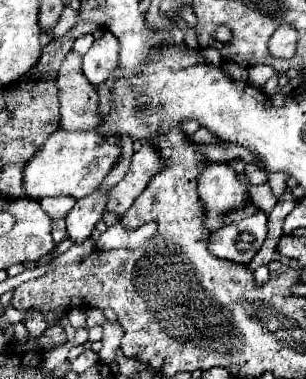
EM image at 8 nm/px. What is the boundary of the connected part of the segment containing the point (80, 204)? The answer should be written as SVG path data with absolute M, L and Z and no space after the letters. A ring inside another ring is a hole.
M99 187L94 194L76 200L72 212L66 216L68 238L72 238L74 242L84 242L92 234L96 222L102 218L102 212L106 210L108 196L109 191L102 192Z

